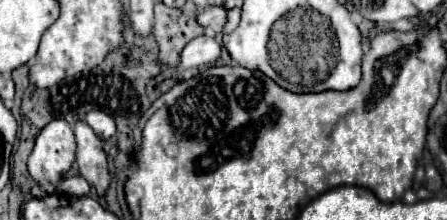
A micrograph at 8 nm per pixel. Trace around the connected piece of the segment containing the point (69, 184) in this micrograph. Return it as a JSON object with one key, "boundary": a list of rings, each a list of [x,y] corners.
{"boundary":[[[73,175],[73,177],[67,177],[59,183],[57,187],[57,193],[69,193],[73,197],[83,197],[91,191],[91,185],[87,183],[87,179],[81,179],[81,175]]]}

